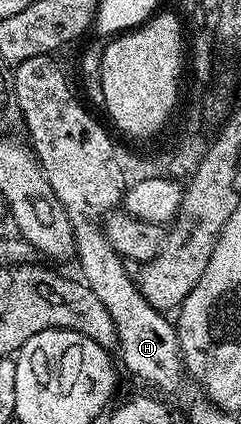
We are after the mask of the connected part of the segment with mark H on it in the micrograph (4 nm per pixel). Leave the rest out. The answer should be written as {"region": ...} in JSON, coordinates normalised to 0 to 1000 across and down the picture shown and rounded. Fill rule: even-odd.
{"region":[[[266,493],[303,540],[303,573],[315,613],[328,611],[332,656],[365,679],[407,698],[444,724],[477,762],[485,818],[502,823],[515,861],[577,894],[651,913],[685,927],[747,917],[763,877],[763,842],[751,835],[730,764],[672,731],[651,731],[610,715],[564,660],[544,658],[519,625],[415,531],[415,512],[344,509],[303,502],[303,493]],[[353,521],[353,531],[336,531]]]}

